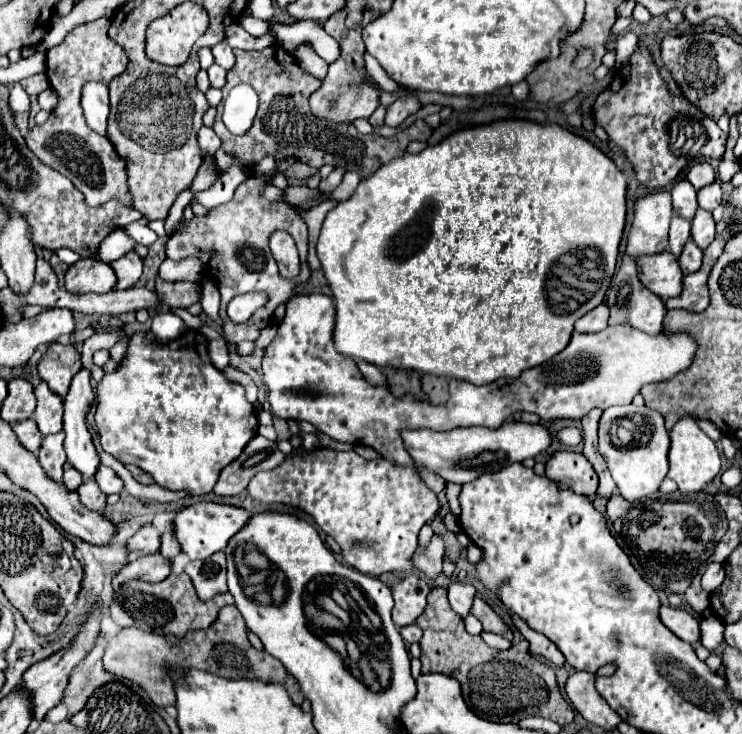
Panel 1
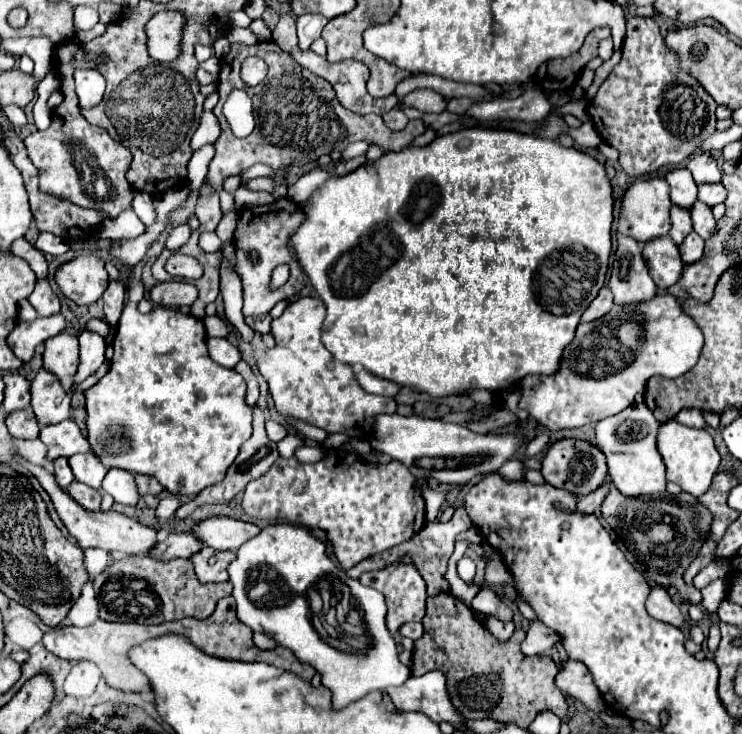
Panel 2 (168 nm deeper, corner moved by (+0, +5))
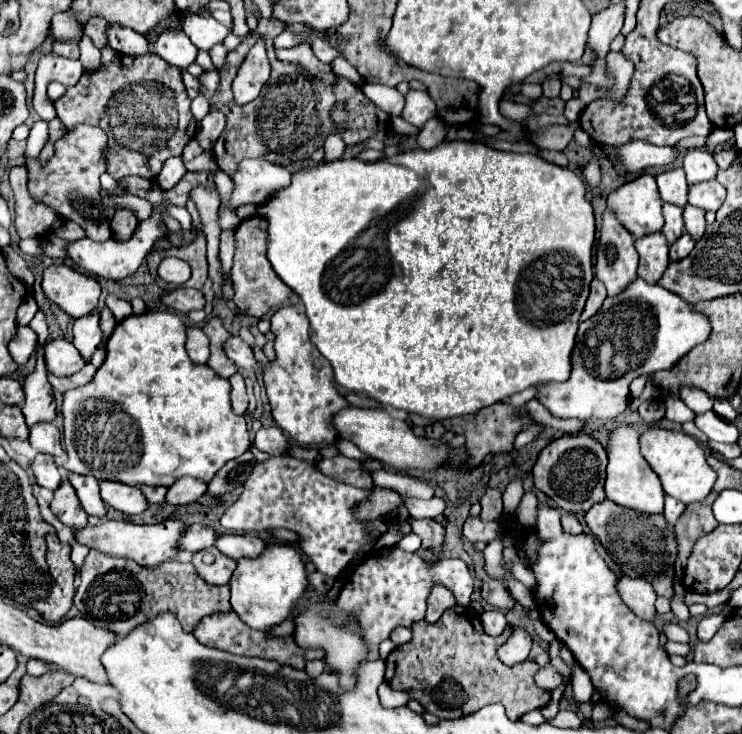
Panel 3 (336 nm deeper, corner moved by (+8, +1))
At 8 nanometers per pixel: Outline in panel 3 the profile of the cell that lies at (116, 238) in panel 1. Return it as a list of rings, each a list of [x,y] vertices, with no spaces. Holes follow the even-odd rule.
[[[108,296],[108,298],[106,298],[106,306],[112,310],[112,316],[114,316],[116,322],[122,322],[122,320],[126,320],[128,316],[134,314],[134,312],[132,312],[132,306],[130,306],[128,302],[116,298],[116,296]]]

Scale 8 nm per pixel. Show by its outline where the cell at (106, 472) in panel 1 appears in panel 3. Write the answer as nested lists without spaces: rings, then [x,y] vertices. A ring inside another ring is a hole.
[[[100,482],[100,496],[108,506],[120,510],[126,516],[142,514],[148,508],[148,500],[140,488],[132,488],[120,482]]]

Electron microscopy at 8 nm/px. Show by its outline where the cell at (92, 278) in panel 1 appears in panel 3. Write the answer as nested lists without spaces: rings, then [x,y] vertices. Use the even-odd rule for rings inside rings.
[[[54,264],[44,270],[42,290],[50,302],[60,306],[72,318],[90,314],[100,298],[100,284],[66,264]]]

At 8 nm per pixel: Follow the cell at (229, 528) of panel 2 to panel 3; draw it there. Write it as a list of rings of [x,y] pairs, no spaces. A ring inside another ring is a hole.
[[[232,534],[232,536],[220,536],[214,544],[222,554],[228,554],[234,560],[240,558],[258,558],[264,548],[266,542],[260,540],[256,534]]]

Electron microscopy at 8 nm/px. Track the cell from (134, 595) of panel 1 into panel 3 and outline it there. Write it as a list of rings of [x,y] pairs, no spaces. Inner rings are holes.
[[[92,548],[80,570],[80,586],[76,590],[74,604],[84,620],[124,636],[164,610],[174,612],[180,618],[184,632],[194,632],[196,624],[204,616],[230,612],[228,598],[230,586],[208,584],[198,576],[192,564],[174,560],[164,562],[164,566],[158,566],[156,570],[148,570],[128,558],[108,556]]]

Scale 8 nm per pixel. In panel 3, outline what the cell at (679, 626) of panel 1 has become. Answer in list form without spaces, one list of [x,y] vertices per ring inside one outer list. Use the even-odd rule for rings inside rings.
[[[620,576],[616,582],[616,590],[624,604],[642,620],[652,620],[656,616],[654,602],[656,602],[656,592],[650,582],[644,578],[628,578]]]

